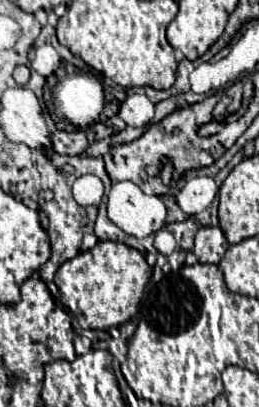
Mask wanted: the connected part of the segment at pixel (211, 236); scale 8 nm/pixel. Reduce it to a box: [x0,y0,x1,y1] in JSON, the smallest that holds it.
[193,226,229,264]

